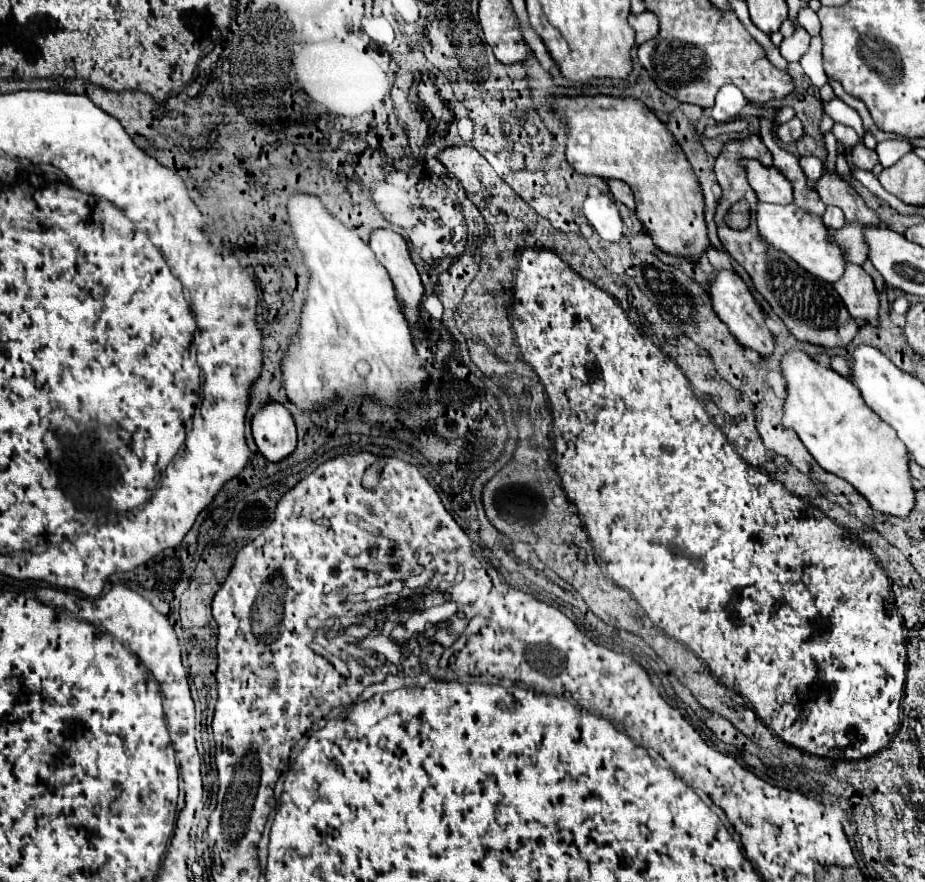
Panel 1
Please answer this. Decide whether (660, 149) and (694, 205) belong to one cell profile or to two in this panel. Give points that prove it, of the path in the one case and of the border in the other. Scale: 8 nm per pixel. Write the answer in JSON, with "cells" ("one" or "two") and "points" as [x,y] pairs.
{"cells":"one","points":[[675,174]]}

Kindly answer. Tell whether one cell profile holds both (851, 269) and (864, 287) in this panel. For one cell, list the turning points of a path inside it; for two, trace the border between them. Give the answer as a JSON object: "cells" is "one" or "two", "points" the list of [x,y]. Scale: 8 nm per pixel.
{"cells":"one","points":[[855,278]]}

